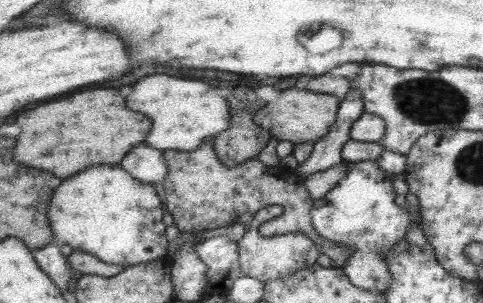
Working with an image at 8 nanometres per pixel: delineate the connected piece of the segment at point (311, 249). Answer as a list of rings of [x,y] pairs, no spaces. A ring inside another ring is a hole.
[[[271,205],[253,213],[248,230],[237,241],[242,276],[266,283],[271,279],[289,276],[295,271],[318,263],[318,259],[322,259],[322,252],[318,251],[317,243],[298,231],[280,235],[262,235],[262,223],[280,216],[283,210],[280,205]]]

